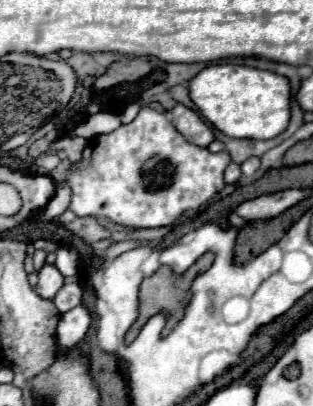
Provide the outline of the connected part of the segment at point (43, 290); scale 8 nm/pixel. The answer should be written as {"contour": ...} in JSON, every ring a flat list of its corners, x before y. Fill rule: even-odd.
{"contour":[[44,264,42,270,38,272,38,284,36,284,36,292,42,298,54,298,54,294,62,288,64,284,64,276,60,274,60,270,54,264]]}

